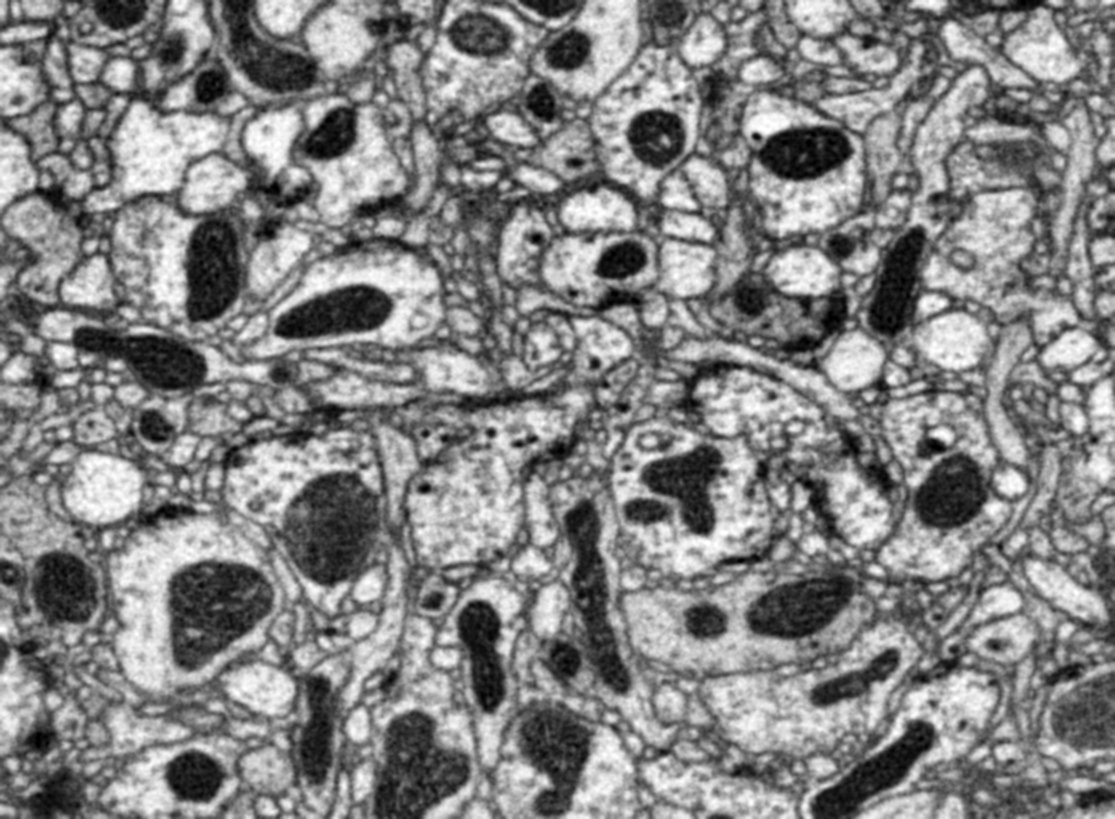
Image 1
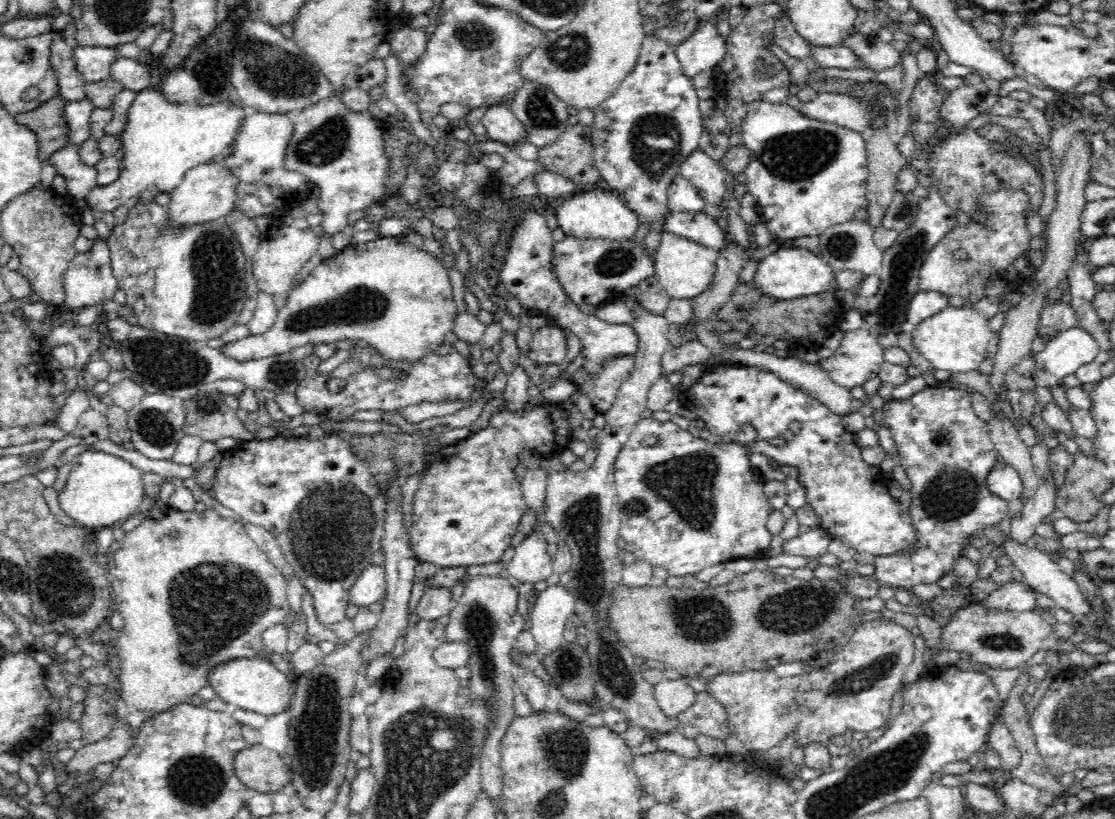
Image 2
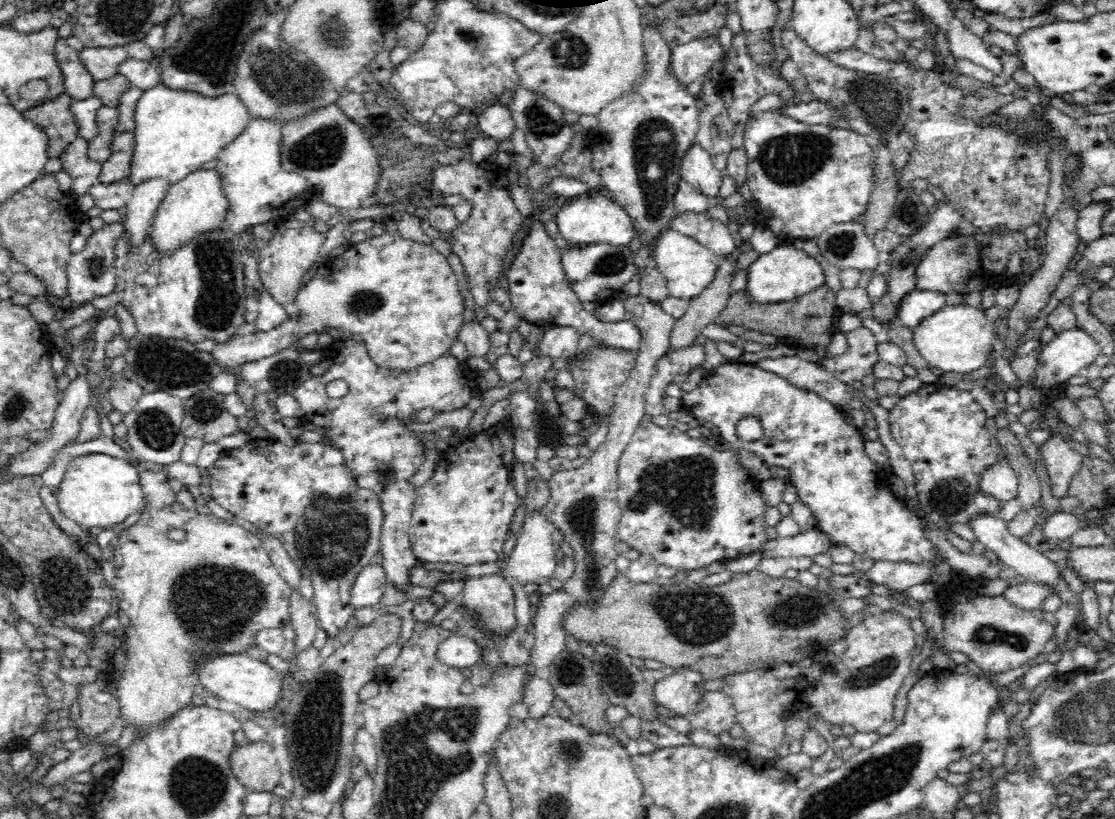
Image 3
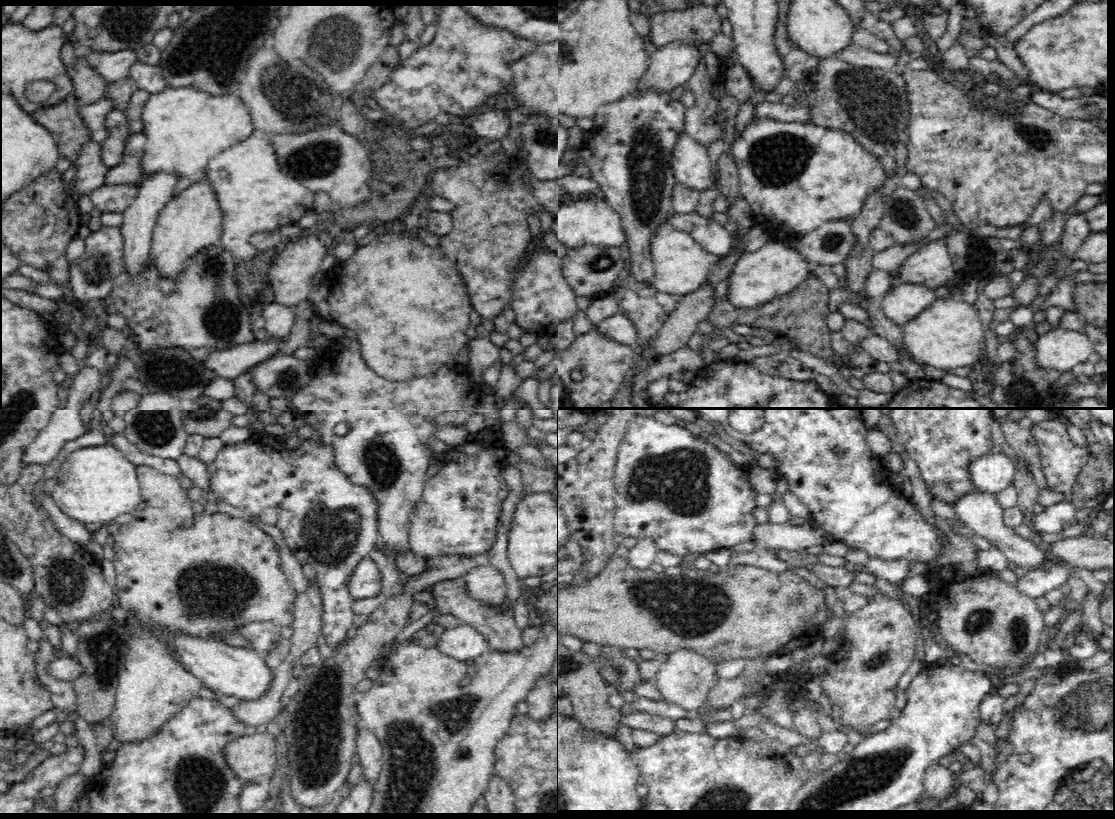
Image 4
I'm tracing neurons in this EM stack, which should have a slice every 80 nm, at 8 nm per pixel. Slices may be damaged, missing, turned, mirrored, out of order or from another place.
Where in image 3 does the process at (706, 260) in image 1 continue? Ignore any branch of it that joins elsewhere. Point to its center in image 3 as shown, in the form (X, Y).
(689, 268)

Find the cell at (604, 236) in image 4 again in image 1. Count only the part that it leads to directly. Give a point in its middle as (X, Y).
(605, 208)

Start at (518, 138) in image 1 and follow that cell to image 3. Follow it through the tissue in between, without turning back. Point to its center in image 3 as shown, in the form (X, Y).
(496, 121)

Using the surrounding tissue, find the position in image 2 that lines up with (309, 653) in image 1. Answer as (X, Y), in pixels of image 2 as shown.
(309, 653)

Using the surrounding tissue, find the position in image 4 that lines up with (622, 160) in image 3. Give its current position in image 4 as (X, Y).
(614, 157)

